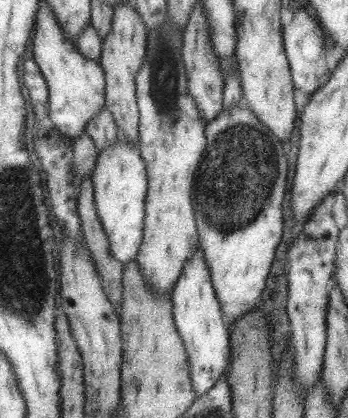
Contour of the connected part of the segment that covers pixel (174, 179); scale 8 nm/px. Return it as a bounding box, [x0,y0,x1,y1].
[135,16,206,296]

